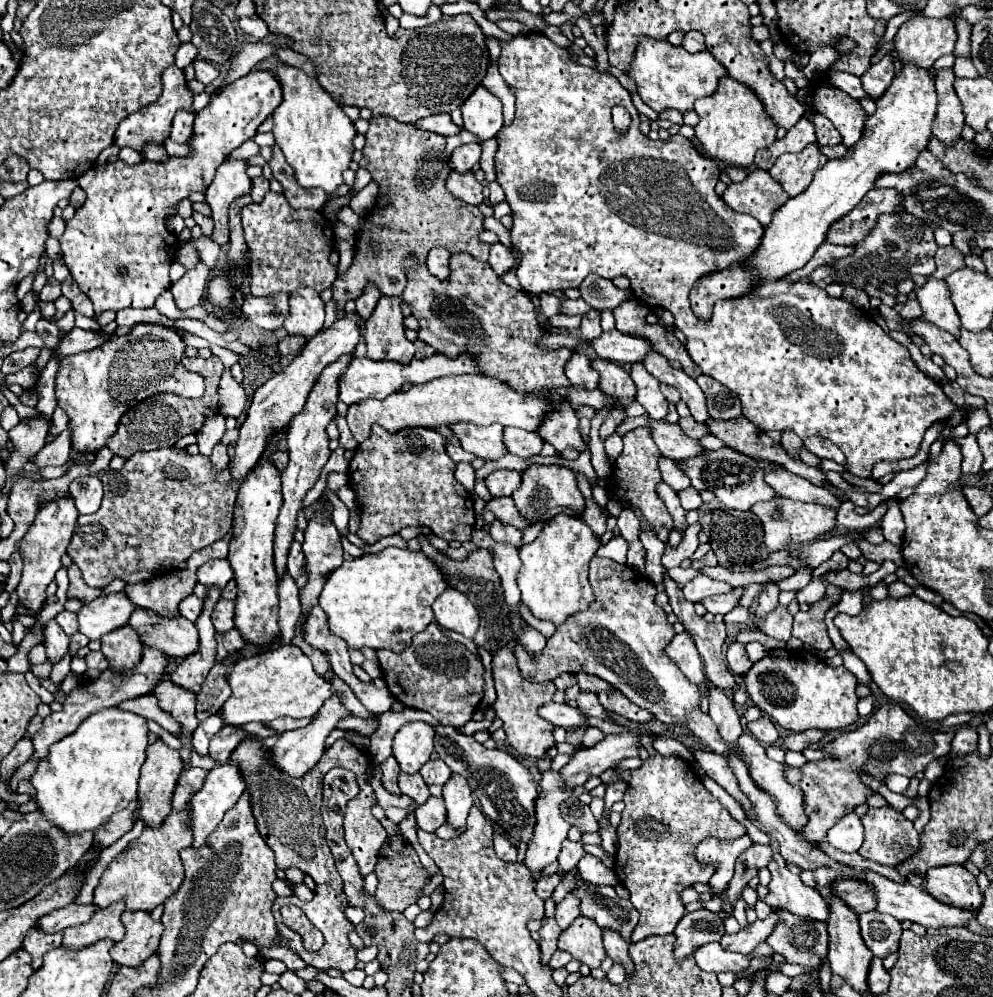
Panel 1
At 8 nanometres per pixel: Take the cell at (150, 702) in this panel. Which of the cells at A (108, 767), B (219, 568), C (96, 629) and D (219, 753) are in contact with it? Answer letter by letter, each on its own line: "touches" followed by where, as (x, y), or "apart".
A: touches (132, 711)
B: apart
C: apart
D: apart

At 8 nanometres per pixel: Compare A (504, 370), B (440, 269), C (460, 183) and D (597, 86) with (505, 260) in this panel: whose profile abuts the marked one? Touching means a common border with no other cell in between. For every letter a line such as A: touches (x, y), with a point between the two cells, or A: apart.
A: touches (492, 269)
B: apart
C: apart
D: touches (518, 257)

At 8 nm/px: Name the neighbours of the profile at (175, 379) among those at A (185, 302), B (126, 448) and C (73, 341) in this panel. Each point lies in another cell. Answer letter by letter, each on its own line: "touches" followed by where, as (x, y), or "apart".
A: apart
B: touches (164, 392)
C: touches (87, 350)

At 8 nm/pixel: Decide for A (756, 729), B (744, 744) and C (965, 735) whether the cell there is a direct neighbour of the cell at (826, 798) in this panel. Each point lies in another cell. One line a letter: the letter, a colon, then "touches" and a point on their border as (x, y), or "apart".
A: apart
B: touches (803, 799)
C: touches (951, 741)

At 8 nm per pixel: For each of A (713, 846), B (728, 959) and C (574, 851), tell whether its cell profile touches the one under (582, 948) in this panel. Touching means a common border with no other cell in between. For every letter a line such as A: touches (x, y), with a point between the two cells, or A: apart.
A: apart
B: apart
C: apart

